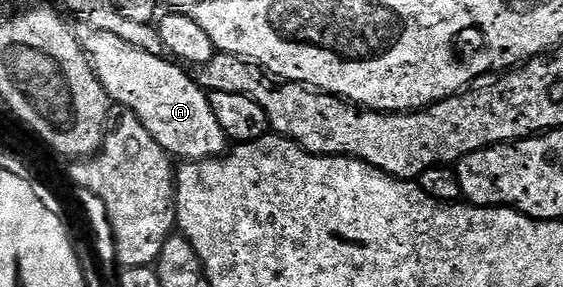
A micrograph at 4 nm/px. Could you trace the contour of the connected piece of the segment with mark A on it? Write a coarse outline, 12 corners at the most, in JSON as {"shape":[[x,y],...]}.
{"shape":[[88,27],[110,102],[166,153],[206,161],[227,138],[180,64]]}

